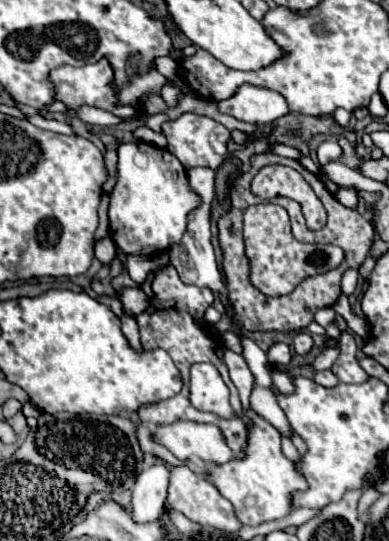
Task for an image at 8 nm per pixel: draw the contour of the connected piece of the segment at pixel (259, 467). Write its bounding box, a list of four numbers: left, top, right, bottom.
[205,411,307,525]

